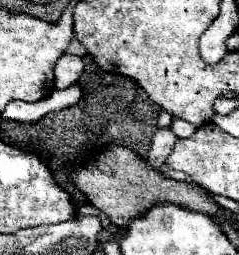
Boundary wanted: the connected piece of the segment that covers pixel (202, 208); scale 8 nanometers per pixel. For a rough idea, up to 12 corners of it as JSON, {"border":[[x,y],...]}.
{"border":[[107,144],[73,184],[121,228],[157,202],[209,216],[213,198]]}

